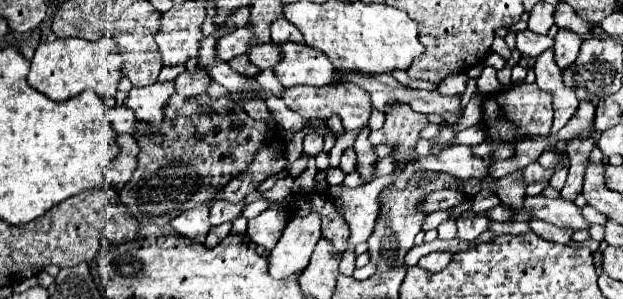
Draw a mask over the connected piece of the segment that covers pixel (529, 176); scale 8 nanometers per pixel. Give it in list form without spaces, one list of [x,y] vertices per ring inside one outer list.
[[[532,163],[532,165],[528,165],[528,167],[524,169],[524,181],[526,181],[526,183],[546,181],[546,179],[552,177],[554,171],[556,171],[556,169],[544,169],[544,167],[540,167],[540,163]]]

